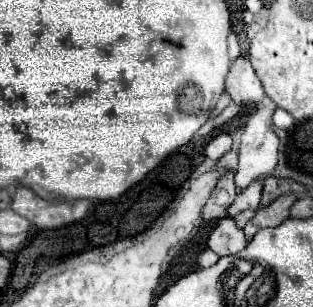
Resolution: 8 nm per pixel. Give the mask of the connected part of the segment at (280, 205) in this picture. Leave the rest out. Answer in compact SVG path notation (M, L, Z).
M281 195L279 199L275 199L271 205L257 209L255 217L245 225L245 237L251 239L259 229L265 227L277 227L279 223L283 223L289 217L289 207L295 203L295 195Z

